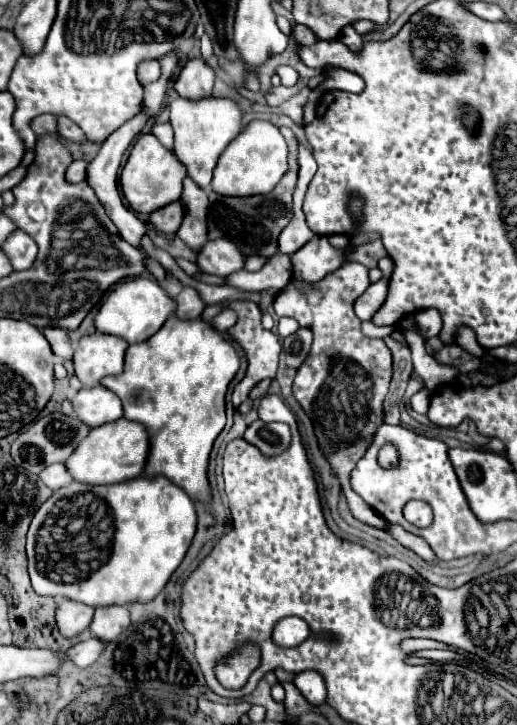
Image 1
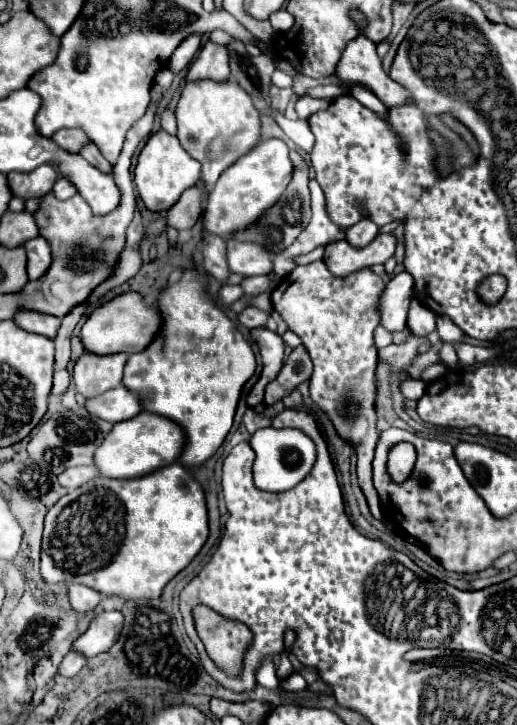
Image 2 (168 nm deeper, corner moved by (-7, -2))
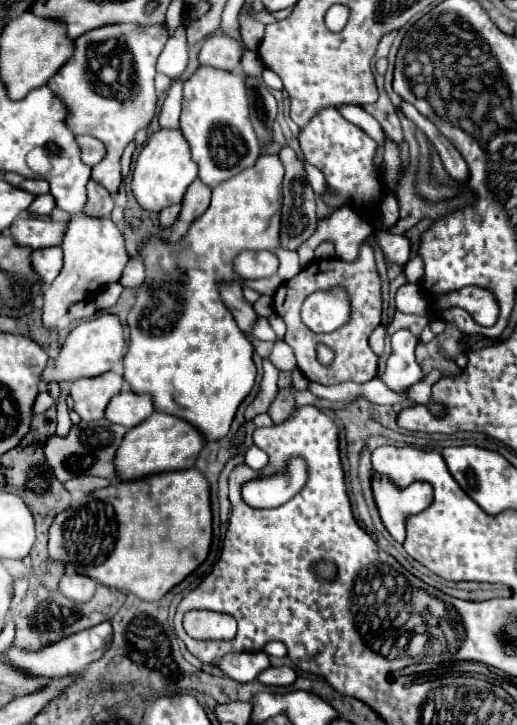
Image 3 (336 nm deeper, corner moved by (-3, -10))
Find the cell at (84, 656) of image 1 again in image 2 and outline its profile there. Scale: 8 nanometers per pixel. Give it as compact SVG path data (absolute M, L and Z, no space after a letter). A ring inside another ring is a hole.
M70 651L70 653L62 659L62 663L58 665L58 673L60 673L62 677L74 677L74 675L84 667L84 663L86 663L86 659L84 659L82 655Z

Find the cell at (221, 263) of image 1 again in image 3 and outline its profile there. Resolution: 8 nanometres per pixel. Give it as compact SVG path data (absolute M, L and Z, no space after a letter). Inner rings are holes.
M242 251L234 259L234 271L242 279L262 279L278 271L278 257L272 251Z

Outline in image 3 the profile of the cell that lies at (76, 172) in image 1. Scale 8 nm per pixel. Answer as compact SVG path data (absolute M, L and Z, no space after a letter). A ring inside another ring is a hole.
M46 193L46 195L38 195L28 209L34 211L34 213L38 213L38 215L50 215L54 207L56 207L54 197L50 193Z

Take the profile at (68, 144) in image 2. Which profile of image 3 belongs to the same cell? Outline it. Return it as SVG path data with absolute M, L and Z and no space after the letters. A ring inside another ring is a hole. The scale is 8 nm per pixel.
M80 135L80 137L76 137L76 143L80 147L80 157L84 159L86 165L94 167L104 157L104 145L98 139L88 137L88 135Z

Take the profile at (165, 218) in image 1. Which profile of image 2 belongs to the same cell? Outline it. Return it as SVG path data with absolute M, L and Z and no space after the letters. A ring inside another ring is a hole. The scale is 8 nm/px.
M198 181L196 187L184 191L184 195L168 209L166 219L168 227L174 229L192 229L202 215L202 201L204 201L204 183Z

